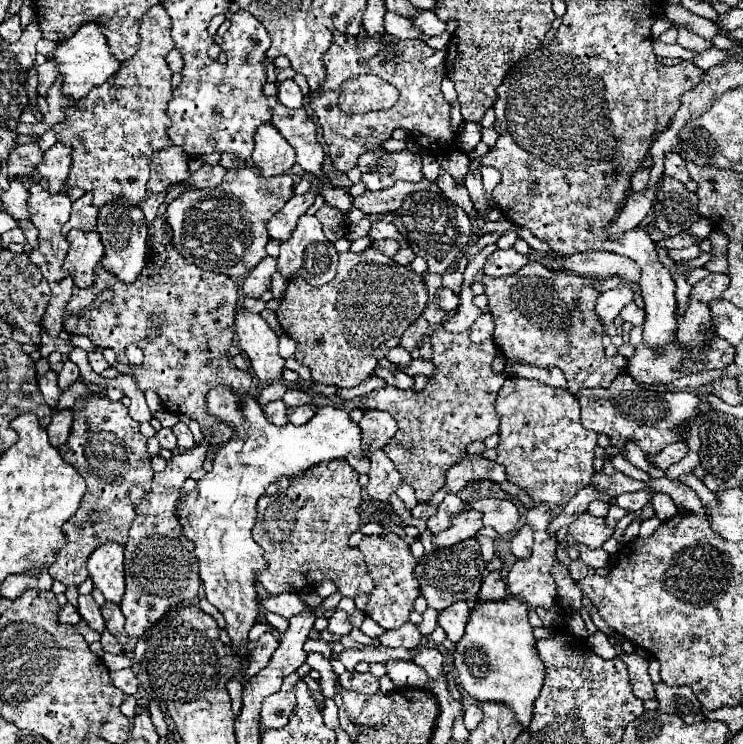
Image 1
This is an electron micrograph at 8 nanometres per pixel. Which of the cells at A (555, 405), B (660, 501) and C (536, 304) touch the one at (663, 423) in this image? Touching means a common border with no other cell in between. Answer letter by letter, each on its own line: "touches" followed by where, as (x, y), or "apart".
A: touches (580, 416)
B: apart
C: touches (600, 387)

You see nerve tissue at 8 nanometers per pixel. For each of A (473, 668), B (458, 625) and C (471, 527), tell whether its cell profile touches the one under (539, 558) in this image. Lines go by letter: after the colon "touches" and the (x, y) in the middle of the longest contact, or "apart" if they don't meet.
A: touches (519, 600)
B: apart
C: apart

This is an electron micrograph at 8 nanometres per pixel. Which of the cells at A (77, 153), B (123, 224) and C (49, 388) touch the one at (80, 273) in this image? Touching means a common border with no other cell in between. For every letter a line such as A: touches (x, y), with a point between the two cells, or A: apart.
A: apart
B: touches (102, 244)
C: apart

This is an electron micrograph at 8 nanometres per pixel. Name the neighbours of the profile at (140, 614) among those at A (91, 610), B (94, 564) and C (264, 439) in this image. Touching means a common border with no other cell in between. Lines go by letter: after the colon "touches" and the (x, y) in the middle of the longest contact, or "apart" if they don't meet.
A: apart
B: touches (123, 574)
C: touches (189, 539)

